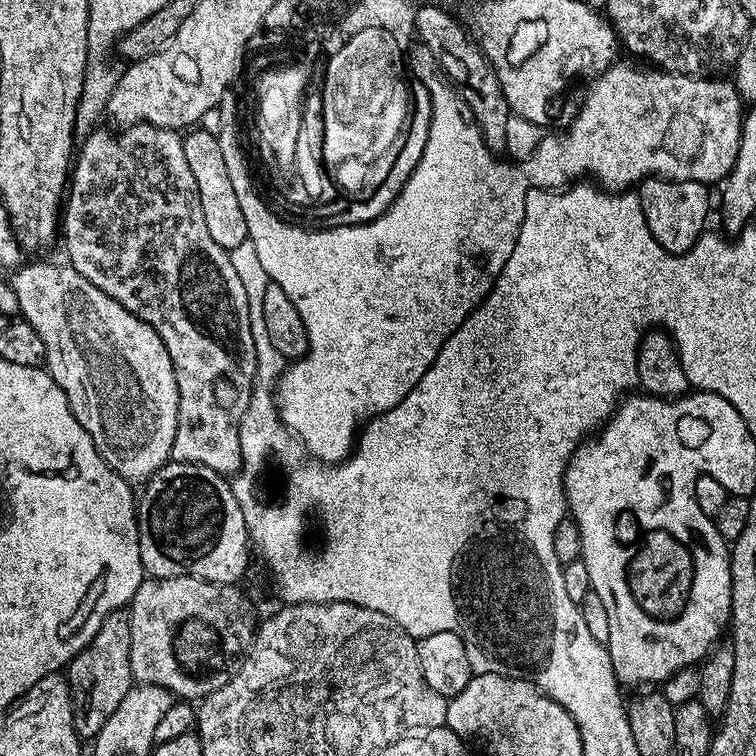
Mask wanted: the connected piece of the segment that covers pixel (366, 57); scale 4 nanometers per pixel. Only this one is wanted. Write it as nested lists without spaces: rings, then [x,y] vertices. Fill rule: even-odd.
[[[371,28],[354,34],[331,53],[322,79],[322,118],[325,119],[323,165],[331,183],[348,195],[342,207],[352,216],[370,216],[376,220],[404,189],[404,183],[424,153],[428,141],[428,127],[432,121],[432,109],[428,106],[412,108],[408,105],[408,84],[404,81],[406,60],[402,46],[386,30]]]

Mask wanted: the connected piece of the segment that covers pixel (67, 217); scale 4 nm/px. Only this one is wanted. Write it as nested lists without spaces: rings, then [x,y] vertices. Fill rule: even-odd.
[[[130,124],[121,127],[119,130],[112,130],[116,132],[107,132],[106,129],[99,128],[97,127],[89,132],[87,136],[83,137],[81,144],[84,145],[81,148],[79,145],[78,155],[75,157],[74,167],[70,172],[70,183],[66,188],[66,203],[62,208],[62,244],[64,240],[64,248],[68,251],[68,256],[66,256],[67,263],[71,264],[74,270],[78,270],[78,274],[82,274],[82,278],[86,278],[86,282],[94,282],[94,286],[98,286],[98,290],[110,294],[110,298],[114,298],[114,302],[118,302],[126,310],[130,310],[135,316],[142,318],[142,322],[149,324],[162,338],[162,342],[170,354],[170,362],[174,366],[174,374],[178,382],[178,398],[180,399],[178,402],[178,430],[174,434],[171,459],[178,464],[201,464],[210,470],[220,473],[225,478],[231,477],[233,474],[239,473],[242,468],[240,447],[238,446],[238,426],[240,425],[242,414],[246,414],[246,406],[250,402],[250,394],[252,393],[252,383],[256,377],[256,351],[254,350],[254,334],[250,334],[250,306],[246,302],[246,289],[242,287],[242,282],[234,270],[229,249],[218,246],[218,242],[214,242],[214,238],[210,238],[210,230],[206,230],[206,218],[202,218],[202,202],[198,202],[198,186],[194,186],[194,174],[190,174],[190,165],[186,162],[186,150],[184,149],[181,133],[174,128],[159,128],[153,124]]]

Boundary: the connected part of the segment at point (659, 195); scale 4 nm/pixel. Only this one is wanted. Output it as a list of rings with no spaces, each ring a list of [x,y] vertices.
[[[649,178],[640,181],[638,195],[642,202],[642,210],[646,214],[646,222],[650,226],[650,234],[667,252],[682,254],[693,248],[698,238],[704,235],[708,220],[709,185],[699,184],[693,180],[661,180]]]

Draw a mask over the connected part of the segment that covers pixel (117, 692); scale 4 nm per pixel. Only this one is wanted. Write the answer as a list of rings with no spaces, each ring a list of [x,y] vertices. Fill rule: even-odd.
[[[127,611],[109,612],[98,634],[66,666],[68,689],[72,695],[74,730],[81,741],[95,741],[110,714],[118,710],[122,698],[134,687],[130,670],[130,622]]]

